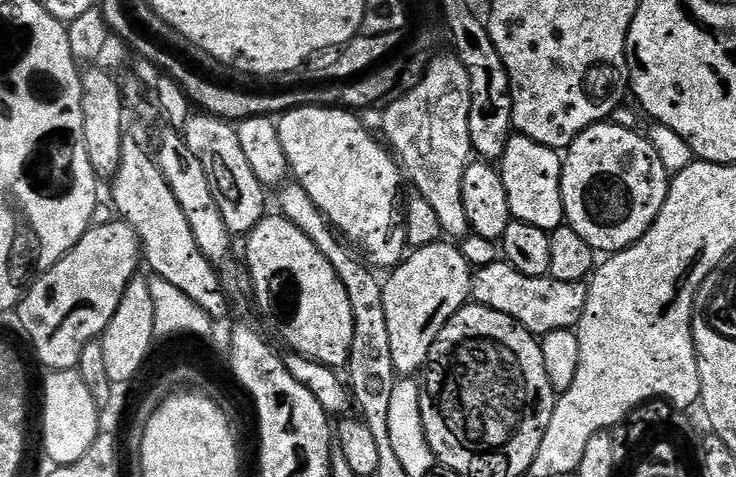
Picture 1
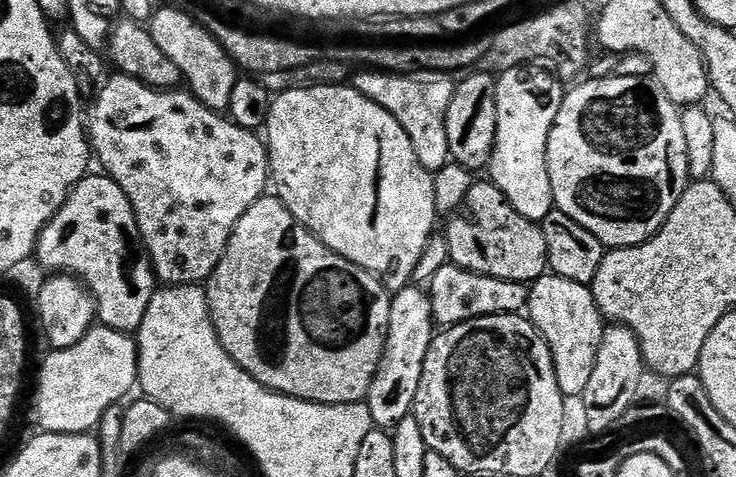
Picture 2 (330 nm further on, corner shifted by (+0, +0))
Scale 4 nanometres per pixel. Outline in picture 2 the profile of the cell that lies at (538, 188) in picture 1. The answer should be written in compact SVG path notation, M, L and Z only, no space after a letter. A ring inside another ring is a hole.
M519 64L499 73L497 86L497 132L490 163L491 183L506 194L510 206L522 218L543 222L554 210L550 170L546 162L550 130L562 110L565 85L546 68Z

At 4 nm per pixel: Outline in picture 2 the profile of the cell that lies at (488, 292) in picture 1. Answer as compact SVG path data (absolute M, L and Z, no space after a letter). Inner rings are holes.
M449 263L434 274L426 291L432 300L432 318L441 329L453 328L456 324L470 322L483 316L511 316L527 309L529 285L493 276L483 276Z

